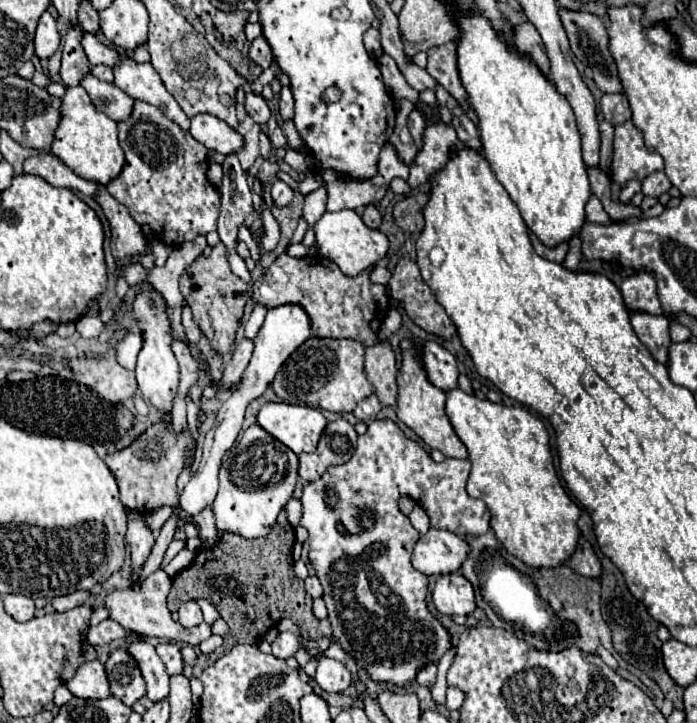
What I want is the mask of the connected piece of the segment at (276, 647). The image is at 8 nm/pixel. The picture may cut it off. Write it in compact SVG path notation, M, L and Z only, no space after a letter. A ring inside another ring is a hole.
M290 631L280 633L280 635L276 637L276 641L272 643L272 655L278 657L278 659L288 659L288 657L292 657L298 649L300 649L300 643L298 643L296 635L290 633Z

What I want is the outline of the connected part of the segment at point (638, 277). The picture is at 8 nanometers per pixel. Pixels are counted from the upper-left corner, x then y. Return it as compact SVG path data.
M636 273L628 277L622 283L620 291L630 311L646 311L646 313L662 315L662 307L656 293L656 281L650 273Z

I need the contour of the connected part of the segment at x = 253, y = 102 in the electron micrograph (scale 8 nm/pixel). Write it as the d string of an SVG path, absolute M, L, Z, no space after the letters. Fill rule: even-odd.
M248 93L246 95L246 111L248 111L248 115L256 121L256 123L266 123L268 119L270 119L270 107L268 107L268 103L266 103L266 99L264 97L260 97L260 95L254 95L254 93Z

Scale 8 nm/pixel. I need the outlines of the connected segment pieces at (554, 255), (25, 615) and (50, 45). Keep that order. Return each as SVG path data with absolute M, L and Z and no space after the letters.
M530 233L530 241L532 241L532 245L534 245L534 251L536 251L540 257L544 257L544 259L548 259L548 261L554 261L554 263L562 263L564 257L566 257L566 253L568 253L568 245L566 245L566 243L560 243L558 247L548 249L548 247L544 247L532 233Z
M6 595L4 597L6 613L16 621L30 621L34 617L34 601L24 595Z
M46 11L40 17L38 29L36 29L36 37L34 37L34 53L38 55L38 59L50 59L54 55L54 51L60 45L60 33L56 29L56 19Z

